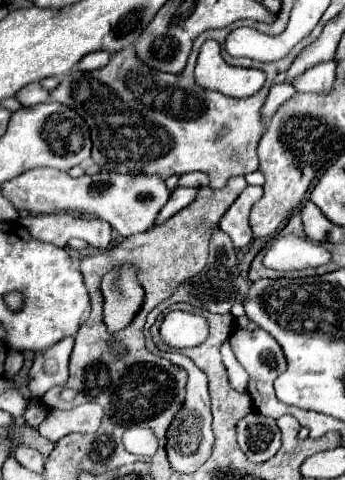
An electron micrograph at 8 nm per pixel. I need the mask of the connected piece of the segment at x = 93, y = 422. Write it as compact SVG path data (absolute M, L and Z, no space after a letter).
M82 404L72 410L48 410L44 422L38 426L40 434L52 442L72 432L96 432L100 428L104 410L98 404Z

